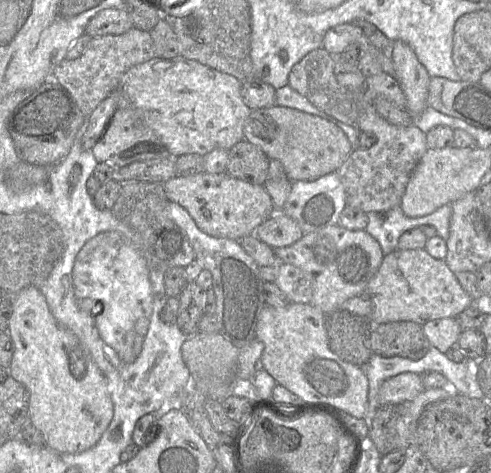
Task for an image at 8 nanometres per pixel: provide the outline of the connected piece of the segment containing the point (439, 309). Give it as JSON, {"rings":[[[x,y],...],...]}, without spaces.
{"rings":[[[396,249],[385,255],[364,293],[371,299],[370,321],[374,325],[396,321],[423,325],[431,320],[457,317],[474,304],[445,261],[432,257],[424,249]]]}

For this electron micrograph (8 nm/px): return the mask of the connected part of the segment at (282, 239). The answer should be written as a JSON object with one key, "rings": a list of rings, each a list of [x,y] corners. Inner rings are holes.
{"rings":[[[273,213],[254,232],[260,241],[273,249],[290,246],[297,242],[303,234],[297,222],[285,213]]]}

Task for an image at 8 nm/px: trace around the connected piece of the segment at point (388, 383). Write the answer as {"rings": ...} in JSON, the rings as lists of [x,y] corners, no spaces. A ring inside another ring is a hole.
{"rings":[[[401,373],[386,379],[379,389],[379,404],[398,405],[411,401],[423,390],[420,374]]]}

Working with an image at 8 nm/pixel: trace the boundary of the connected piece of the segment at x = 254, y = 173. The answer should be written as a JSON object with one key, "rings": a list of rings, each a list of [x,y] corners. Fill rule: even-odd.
{"rings":[[[245,139],[229,151],[226,173],[245,182],[264,185],[268,180],[270,158],[256,145]]]}

